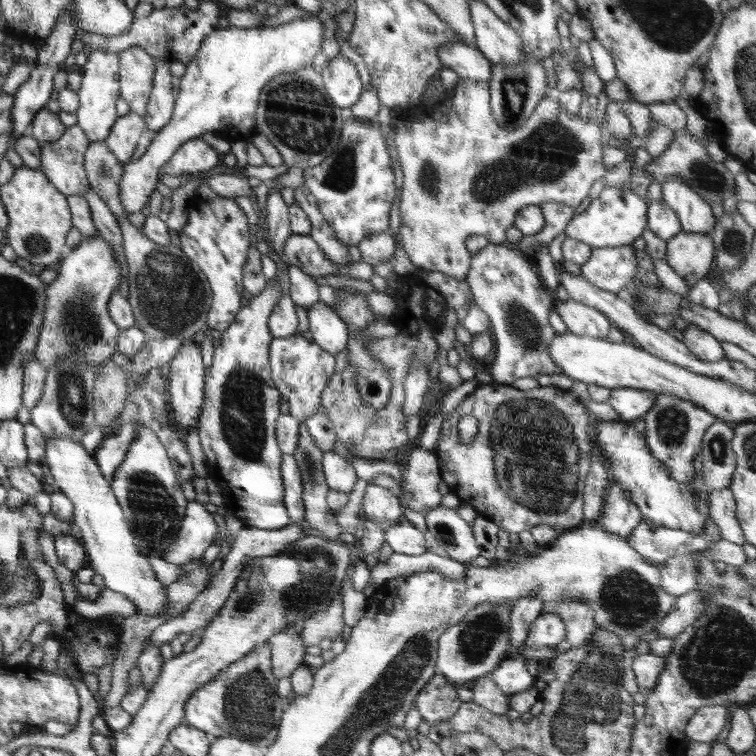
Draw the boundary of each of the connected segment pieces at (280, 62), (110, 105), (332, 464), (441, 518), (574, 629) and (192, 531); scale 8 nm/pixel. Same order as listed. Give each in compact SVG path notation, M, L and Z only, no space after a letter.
M318 14L294 18L286 24L274 27L245 29L229 26L207 34L196 57L187 65L182 78L176 82L177 97L170 122L155 134L150 145L137 161L130 160L123 165L124 172L118 192L126 218L131 212L141 212L144 204L150 201L152 193L157 190L156 183L159 182L158 176L162 173L162 166L172 158L176 149L184 142L201 137L202 134L215 134L228 141L250 141L252 134L258 131L255 126L257 121L255 112L263 86L283 72L289 73L312 65L314 57L322 49L323 30L325 30L323 23Z
M92 51L89 55L88 63L81 69L81 87L77 91L79 96L79 107L76 109L77 125L85 131L89 142L104 141L108 136L112 125L116 122L116 102L119 95L119 58L112 52Z
M333 451L324 452L322 472L330 489L347 493L353 489L359 479L352 464Z
M438 505L425 515L425 520L428 533L452 560L465 564L479 555L473 526L458 515L457 509Z
M550 601L543 604L542 613L560 616L565 624L565 640L572 647L588 644L597 627L594 612L584 601Z
M189 501L185 510L181 532L174 544L161 554L170 564L184 564L202 559L202 555L215 540L218 526L212 513L195 501Z

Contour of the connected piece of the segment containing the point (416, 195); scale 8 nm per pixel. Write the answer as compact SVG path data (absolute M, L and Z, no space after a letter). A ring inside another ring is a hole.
M461 78L450 94L446 94L442 98L442 102L438 102L438 106L431 109L420 110L415 106L408 106L402 110L395 110L392 113L397 118L396 133L394 134L394 146L400 157L400 166L404 173L404 182L402 190L400 190L400 227L396 236L402 248L408 254L410 262L420 270L434 271L452 278L464 281L469 273L471 265L471 252L467 249L465 240L472 235L485 236L492 243L506 243L506 231L513 226L516 215L528 205L539 205L548 202L562 202L568 206L576 208L576 214L581 213L581 207L585 204L592 184L603 178L607 170L602 162L602 130L598 125L594 124L591 118L584 120L578 114L571 115L564 106L559 102L557 94L549 94L544 96L536 105L534 112L526 119L526 122L515 129L503 129L492 116L490 106L489 85L484 81L477 81L467 78Z

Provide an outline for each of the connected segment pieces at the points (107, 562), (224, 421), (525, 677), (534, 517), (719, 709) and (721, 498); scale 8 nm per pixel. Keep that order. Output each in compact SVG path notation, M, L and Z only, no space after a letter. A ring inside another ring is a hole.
M72 438L45 440L46 462L54 477L53 488L59 488L73 504L73 522L82 531L83 546L89 551L90 564L104 580L106 589L123 594L135 604L138 612L159 616L167 604L166 585L155 576L148 559L138 552L116 495L97 466L97 460L88 454L81 442Z
M268 185L268 200L266 201L267 208L267 216L265 220L268 225L268 236L270 246L270 255L274 258L275 268L274 272L271 274L272 277L275 278L272 282L268 281L265 284L265 288L256 296L253 296L247 306L242 307L234 318L234 322L228 328L225 328L222 331L222 338L220 339L220 345L217 346L214 350L214 355L212 359L212 366L210 367L210 371L208 371L208 375L205 375L205 386L204 386L204 402L202 404L202 414L200 414L200 426L198 430L198 438L200 438L201 450L205 456L205 462L207 465L208 475L216 480L223 490L223 494L226 498L227 504L232 508L232 512L235 516L237 516L245 526L252 526L258 529L263 530L273 530L280 529L288 526L290 524L290 517L287 513L287 508L285 507L283 498L284 498L284 485L281 476L281 463L282 463L282 452L278 446L278 442L276 440L276 424L277 419L281 416L280 411L280 400L281 395L278 390L274 388L274 383L271 377L271 368L269 363L269 348L270 343L273 341L272 333L270 332L268 326L268 319L272 309L279 303L279 300L282 298L282 295L287 289L287 280L285 279L285 270L287 269L287 264L285 262L285 258L283 256L283 246L286 244L287 238L293 234L291 228L289 227L289 206L282 199L282 195L280 195L281 190L275 188L275 186Z
M522 658L503 660L490 674L490 678L508 696L535 685L535 679L528 673L526 660Z
M504 383L481 384L460 402L442 425L434 451L441 480L462 504L470 504L478 515L494 522L499 530L508 534L520 534L534 529L534 526L576 526L584 521L585 478L596 448L591 432L592 418L583 403L558 387L517 390ZM464 415L473 416L478 421L478 433L469 444L460 442L457 435L457 424Z
M724 705L703 706L685 726L685 736L694 742L716 741L729 719L730 707Z
M729 488L710 492L708 517L718 525L722 539L744 545L745 538L736 516L735 498Z

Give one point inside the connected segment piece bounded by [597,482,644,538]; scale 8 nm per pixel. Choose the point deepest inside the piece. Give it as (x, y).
(620, 516)

